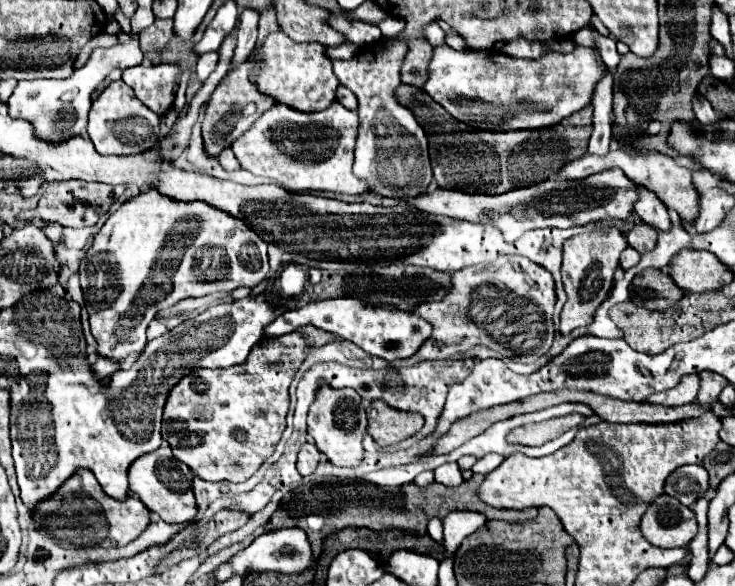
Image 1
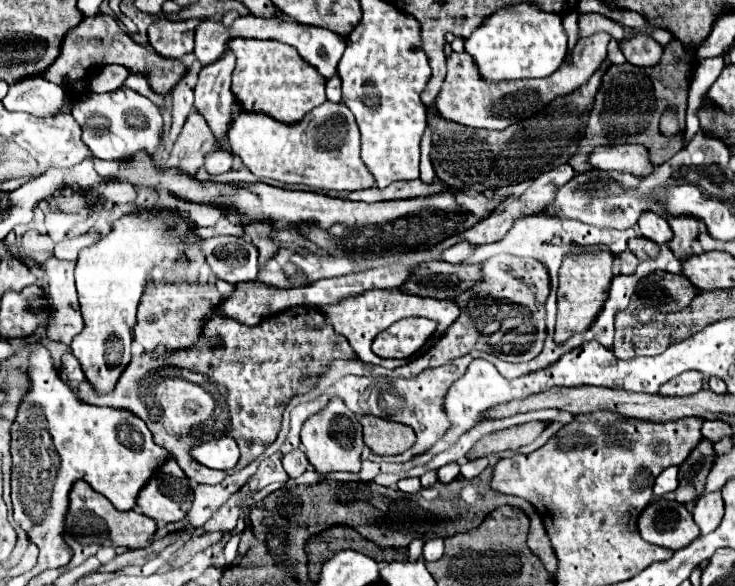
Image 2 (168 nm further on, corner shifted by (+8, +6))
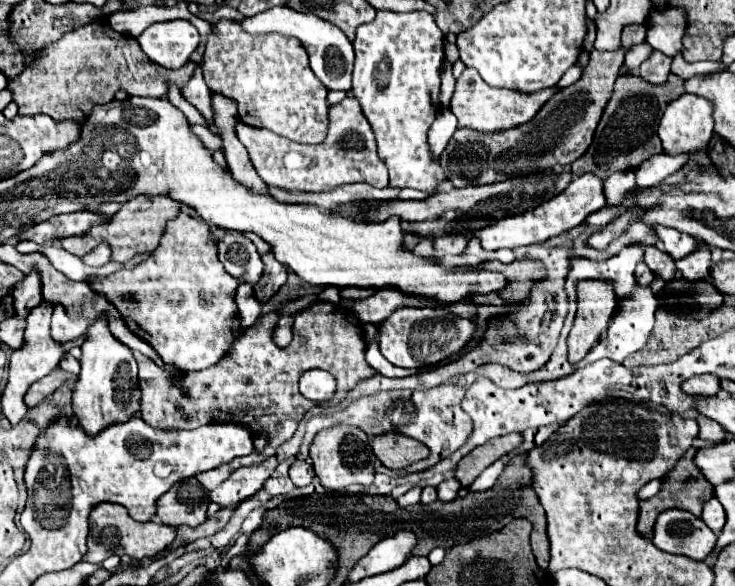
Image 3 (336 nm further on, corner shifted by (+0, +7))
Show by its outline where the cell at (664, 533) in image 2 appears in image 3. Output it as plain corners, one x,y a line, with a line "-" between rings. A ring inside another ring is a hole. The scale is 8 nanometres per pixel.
674,509
664,511
656,519
652,543
660,551
706,561
706,557
714,551
716,535
702,519
690,515
688,511

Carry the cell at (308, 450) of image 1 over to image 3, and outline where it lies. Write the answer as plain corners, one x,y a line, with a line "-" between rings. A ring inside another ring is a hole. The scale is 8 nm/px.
294,461
294,465
290,467
290,479
296,487
310,485
312,477
314,477
314,469
306,461

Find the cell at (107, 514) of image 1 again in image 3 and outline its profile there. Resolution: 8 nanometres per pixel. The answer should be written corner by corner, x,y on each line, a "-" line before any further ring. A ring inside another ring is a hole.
100,503
90,513
90,535
88,535
88,553
84,561
102,563
110,555
130,555
134,559
144,559
164,551
176,539
176,529
166,527
162,523
138,523
134,521
122,505
114,503

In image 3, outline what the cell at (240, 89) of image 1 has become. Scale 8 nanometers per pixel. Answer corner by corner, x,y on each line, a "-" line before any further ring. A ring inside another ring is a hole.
130,199
126,201
120,211
112,217
112,223
108,223
106,227
94,227
90,231
90,235
84,237
70,237
70,239
62,239
62,247
78,257
88,255
94,247
98,247
100,243
110,245
112,251
112,259
116,263
126,263
130,261
134,255
144,253
144,251
154,251
158,247
158,241
162,237
162,227
166,225
168,219
174,219
174,215
180,211
178,203
170,203
170,199

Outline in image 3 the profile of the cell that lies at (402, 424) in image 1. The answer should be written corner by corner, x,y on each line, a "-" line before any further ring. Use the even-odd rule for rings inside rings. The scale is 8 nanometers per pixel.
382,435
374,439
372,451
388,469
404,469
430,455
424,443
418,443
414,439
404,439
402,435

